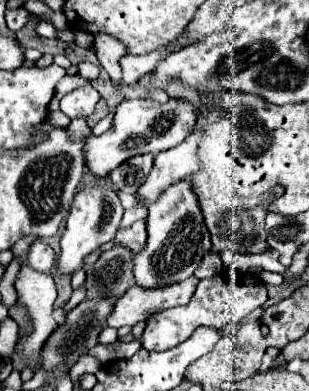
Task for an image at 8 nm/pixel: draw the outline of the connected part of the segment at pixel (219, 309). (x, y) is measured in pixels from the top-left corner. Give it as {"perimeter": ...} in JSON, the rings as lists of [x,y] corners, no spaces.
{"perimeter":[[[223,269],[215,277],[201,279],[193,299],[187,305],[155,313],[147,321],[141,343],[145,349],[151,349],[151,351],[173,349],[179,343],[183,343],[199,325],[211,325],[211,327],[223,329],[229,323],[241,323],[241,319],[245,315],[259,309],[265,301],[267,301],[267,287],[263,285],[263,281],[257,275]]]}

